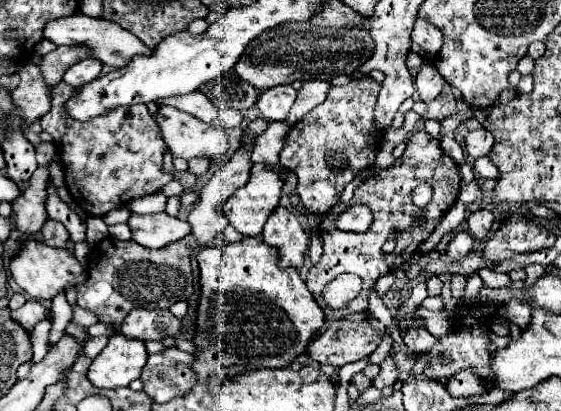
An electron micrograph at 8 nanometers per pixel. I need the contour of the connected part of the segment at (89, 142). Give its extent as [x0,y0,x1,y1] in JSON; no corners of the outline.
[40,81,174,217]

